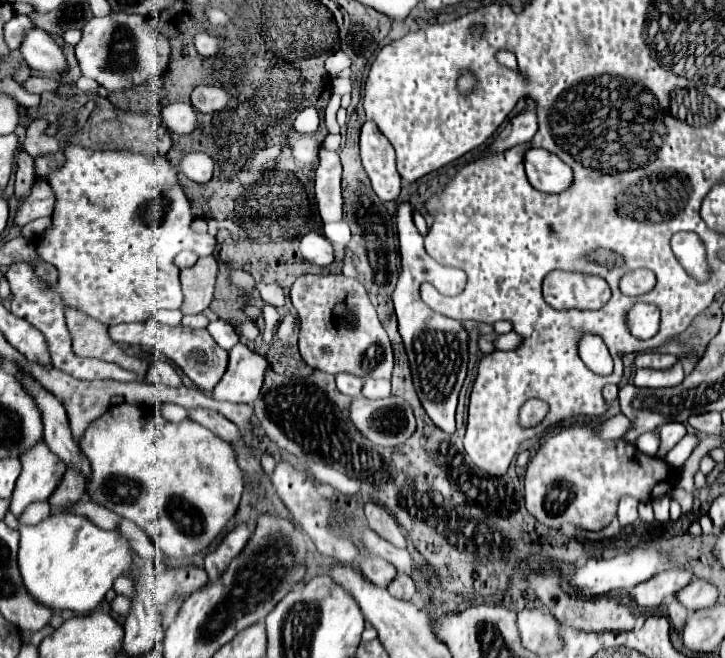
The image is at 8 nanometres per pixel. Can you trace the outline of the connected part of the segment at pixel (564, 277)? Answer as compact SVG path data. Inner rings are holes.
M562 270L545 277L542 293L545 301L555 309L601 309L611 297L605 279Z

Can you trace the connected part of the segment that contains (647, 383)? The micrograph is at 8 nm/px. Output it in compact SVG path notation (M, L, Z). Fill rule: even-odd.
M677 363L675 367L667 371L655 371L655 369L636 369L633 375L633 384L641 388L668 388L675 387L683 381L683 367Z

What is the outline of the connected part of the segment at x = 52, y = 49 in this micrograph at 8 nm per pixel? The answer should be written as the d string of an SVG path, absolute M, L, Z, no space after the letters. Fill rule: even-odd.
M39 27L27 29L19 51L25 63L39 73L45 73L45 75L61 73L63 67L67 67L63 49Z

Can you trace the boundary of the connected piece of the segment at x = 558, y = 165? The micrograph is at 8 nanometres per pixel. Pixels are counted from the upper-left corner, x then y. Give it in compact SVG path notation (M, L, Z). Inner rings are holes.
M529 149L525 153L525 171L529 183L541 192L561 193L571 185L573 171L547 149Z

